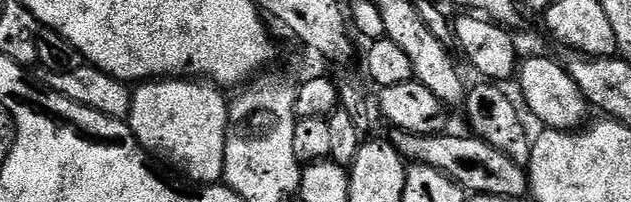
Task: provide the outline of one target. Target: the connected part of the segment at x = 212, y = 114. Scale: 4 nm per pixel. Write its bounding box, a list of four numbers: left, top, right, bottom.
[128,79,230,185]

